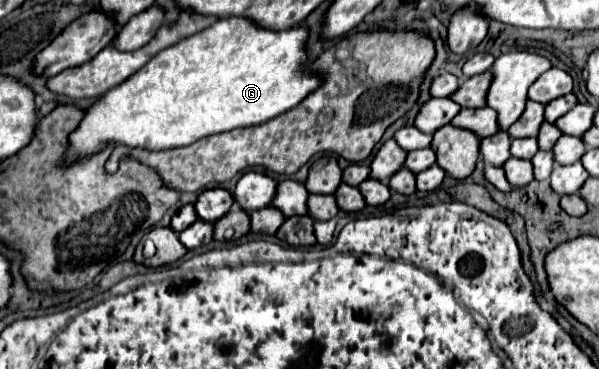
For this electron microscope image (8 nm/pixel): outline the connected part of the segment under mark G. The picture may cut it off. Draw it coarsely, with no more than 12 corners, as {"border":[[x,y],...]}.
{"border":[[218,20],[86,108],[64,168],[258,126],[322,82],[306,26]]}

